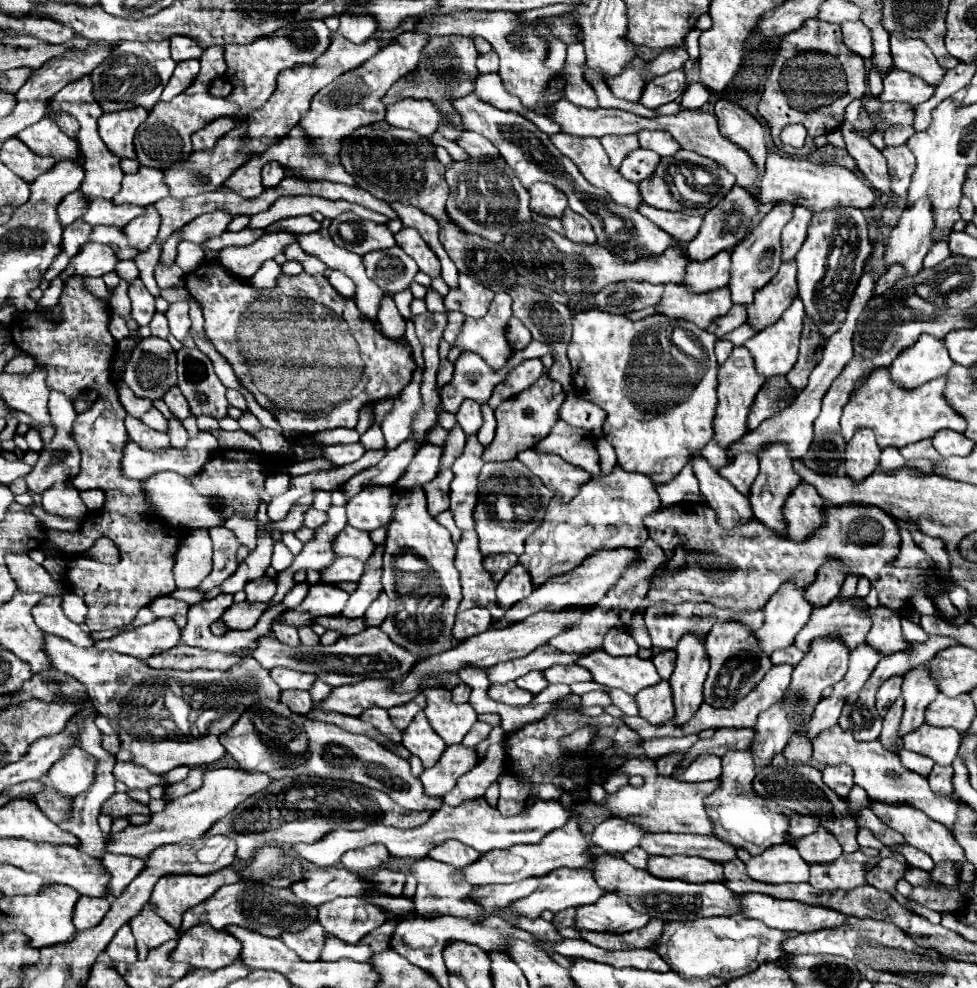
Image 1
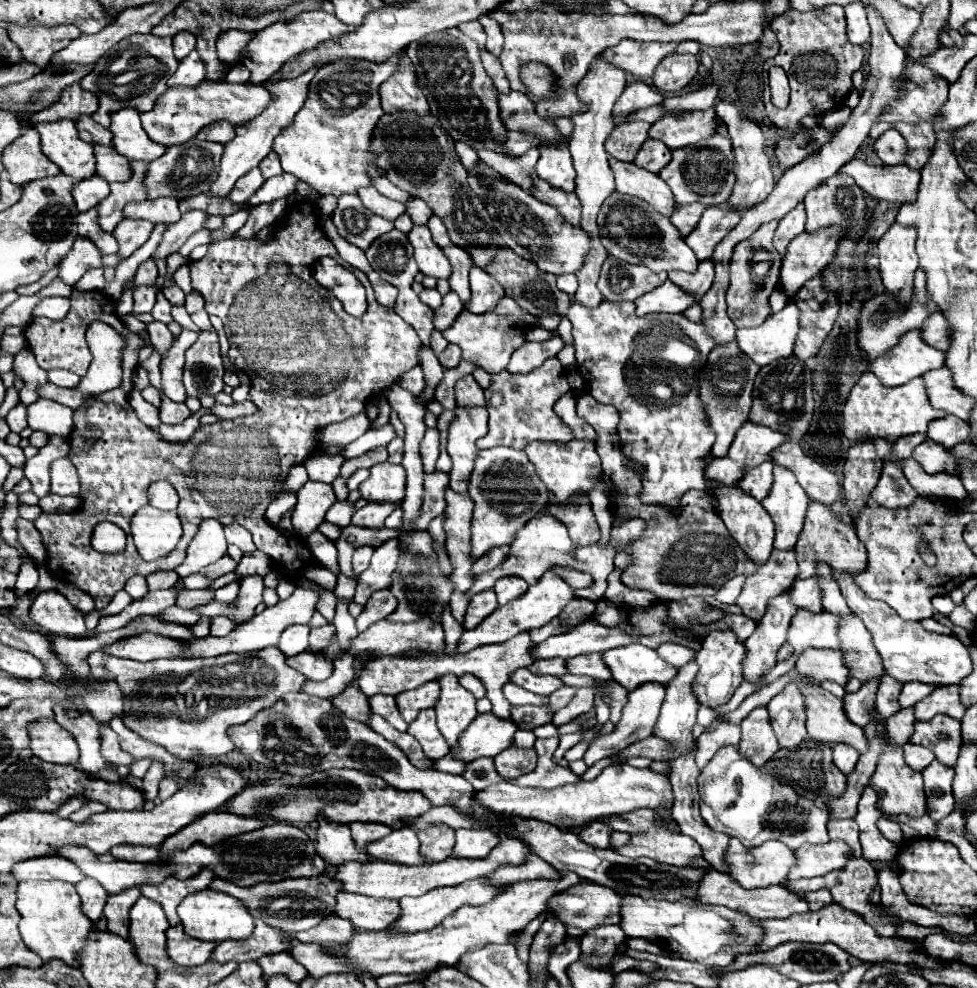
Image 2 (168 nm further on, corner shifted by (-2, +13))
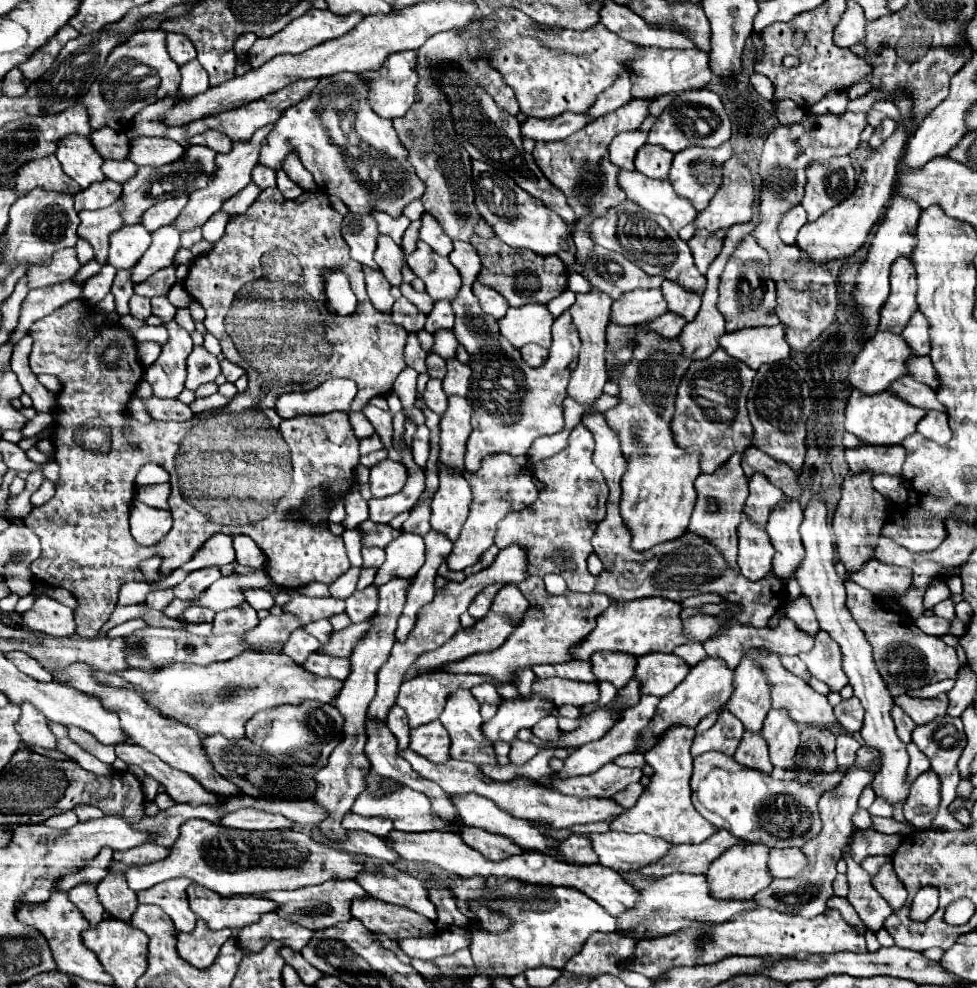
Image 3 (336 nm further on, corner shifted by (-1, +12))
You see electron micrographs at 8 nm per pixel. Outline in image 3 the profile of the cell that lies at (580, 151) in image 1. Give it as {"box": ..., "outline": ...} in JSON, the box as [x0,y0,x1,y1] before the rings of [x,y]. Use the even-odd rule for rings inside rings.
{"box":[618,170,698,230],"outline":[[[626,170],[620,172],[618,180],[628,200],[634,200],[648,212],[664,214],[672,222],[674,230],[680,230],[682,226],[690,224],[698,214],[686,198],[674,192],[668,180],[650,180],[640,172],[626,172]]]}

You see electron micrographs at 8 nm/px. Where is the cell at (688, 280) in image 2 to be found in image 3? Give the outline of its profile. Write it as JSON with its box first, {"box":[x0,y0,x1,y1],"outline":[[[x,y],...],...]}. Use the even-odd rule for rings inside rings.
{"box":[662,280,700,322],"outline":[[[664,280],[662,284],[662,296],[666,296],[666,304],[668,304],[668,312],[682,316],[686,322],[694,320],[696,312],[700,310],[700,296],[682,288],[676,282]]]}

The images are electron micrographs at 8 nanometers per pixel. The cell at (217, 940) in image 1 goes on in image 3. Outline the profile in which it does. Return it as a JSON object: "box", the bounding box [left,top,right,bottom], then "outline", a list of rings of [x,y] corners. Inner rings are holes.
{"box":[188,884,278,930],"outline":[[[190,884],[188,888],[188,900],[190,900],[190,908],[194,914],[200,914],[200,918],[208,924],[208,928],[212,930],[220,930],[220,928],[244,928],[252,922],[256,922],[262,914],[272,912],[278,908],[278,904],[274,900],[262,898],[262,896],[246,896],[246,898],[222,898],[216,892],[210,892],[208,888],[202,888],[198,884]]]}

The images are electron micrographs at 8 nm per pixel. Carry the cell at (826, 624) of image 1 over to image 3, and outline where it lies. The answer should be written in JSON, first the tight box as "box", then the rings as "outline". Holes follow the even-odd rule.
{"box":[704,618,814,670],"outline":[[[782,618],[782,622],[778,622],[776,628],[754,628],[754,626],[744,626],[744,624],[728,624],[718,636],[710,638],[704,648],[708,652],[708,656],[718,656],[720,660],[726,660],[726,664],[730,664],[730,670],[734,670],[740,664],[742,652],[748,648],[762,648],[774,654],[788,654],[788,656],[796,656],[800,652],[810,652],[810,648],[814,646],[814,638],[808,636],[806,632],[798,630],[794,626],[792,620]]]}

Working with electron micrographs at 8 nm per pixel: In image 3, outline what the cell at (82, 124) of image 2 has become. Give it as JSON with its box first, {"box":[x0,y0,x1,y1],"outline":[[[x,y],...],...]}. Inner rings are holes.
{"box":[90,128,130,160],"outline":[[[100,128],[90,134],[94,148],[100,152],[104,160],[124,160],[130,152],[130,140],[124,132],[116,132],[112,128]]]}

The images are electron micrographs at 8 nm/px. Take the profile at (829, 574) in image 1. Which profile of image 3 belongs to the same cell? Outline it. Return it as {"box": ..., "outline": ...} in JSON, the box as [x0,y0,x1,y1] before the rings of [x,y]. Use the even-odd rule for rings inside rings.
{"box":[786,596,820,636],"outline":[[[800,596],[798,600],[786,602],[786,616],[790,620],[794,620],[794,624],[798,624],[798,628],[802,628],[802,632],[810,632],[810,636],[818,634],[818,630],[820,630],[816,614],[804,596]]]}

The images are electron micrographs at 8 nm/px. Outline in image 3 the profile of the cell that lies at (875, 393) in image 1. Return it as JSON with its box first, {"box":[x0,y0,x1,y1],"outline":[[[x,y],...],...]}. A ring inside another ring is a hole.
{"box":[844,390,926,446],"outline":[[[852,390],[850,400],[846,402],[846,420],[844,420],[844,428],[854,434],[856,438],[860,438],[862,444],[870,444],[870,446],[894,446],[900,444],[908,434],[916,432],[916,424],[926,416],[926,410],[922,408],[914,408],[910,404],[906,404],[904,400],[896,398],[890,392],[880,392],[880,394],[872,394],[866,396],[858,390]]]}

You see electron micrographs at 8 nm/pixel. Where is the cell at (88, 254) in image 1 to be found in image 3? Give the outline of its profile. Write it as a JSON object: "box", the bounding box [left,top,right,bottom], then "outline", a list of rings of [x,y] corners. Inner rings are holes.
{"box":[26,248,80,288],"outline":[[[64,248],[54,252],[50,258],[50,264],[40,264],[38,268],[28,268],[26,280],[28,288],[44,288],[54,286],[66,280],[72,280],[72,276],[80,270],[80,264],[76,260],[74,248]]]}

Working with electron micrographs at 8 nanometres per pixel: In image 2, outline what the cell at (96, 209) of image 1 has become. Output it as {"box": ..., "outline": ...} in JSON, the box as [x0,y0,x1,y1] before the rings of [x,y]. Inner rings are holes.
{"box":[125,197,181,225],"outline":[[[163,197],[163,199],[143,199],[139,203],[129,203],[125,207],[125,217],[131,219],[151,219],[153,225],[157,223],[175,223],[181,219],[181,211],[177,207],[177,199]]]}

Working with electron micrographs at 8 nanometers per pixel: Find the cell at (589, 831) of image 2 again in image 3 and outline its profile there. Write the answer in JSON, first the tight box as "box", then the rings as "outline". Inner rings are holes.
{"box":[558,834,598,864],"outline":[[[572,834],[566,840],[562,840],[562,844],[558,846],[558,856],[562,856],[566,862],[576,862],[576,864],[598,862],[598,856],[594,854],[588,838],[580,834]]]}

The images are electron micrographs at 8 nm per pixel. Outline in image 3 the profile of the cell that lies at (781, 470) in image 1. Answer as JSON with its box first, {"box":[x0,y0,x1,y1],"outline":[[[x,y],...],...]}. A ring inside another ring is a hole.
{"box":[766,500,804,582],"outline":[[[792,500],[790,504],[788,502],[782,504],[782,508],[778,506],[770,514],[770,520],[766,524],[766,532],[776,550],[774,574],[784,582],[788,582],[794,576],[804,556],[804,546],[798,534],[800,522],[802,522],[802,508],[796,500]]]}

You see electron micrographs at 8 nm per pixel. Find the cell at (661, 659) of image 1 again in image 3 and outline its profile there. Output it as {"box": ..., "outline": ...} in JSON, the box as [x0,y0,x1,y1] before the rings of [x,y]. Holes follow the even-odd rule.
{"box":[674,642,706,666],"outline":[[[688,642],[686,646],[678,646],[676,650],[674,650],[674,654],[678,654],[678,656],[682,656],[690,666],[694,666],[694,664],[700,664],[702,660],[706,660],[706,650],[704,650],[704,646],[702,644],[698,644],[698,642]]]}

